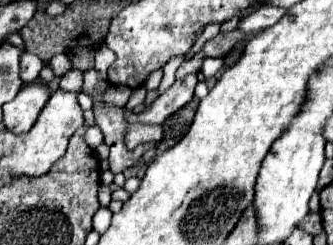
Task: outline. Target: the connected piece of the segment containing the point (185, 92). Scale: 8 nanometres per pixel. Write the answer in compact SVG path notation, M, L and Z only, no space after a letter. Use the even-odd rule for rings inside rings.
M188 75L180 81L176 81L164 95L160 95L150 107L146 107L140 113L129 112L123 108L126 120L129 123L162 123L166 121L172 113L176 113L178 109L182 109L184 105L188 105L194 97L194 87L196 87L198 79L196 75Z

